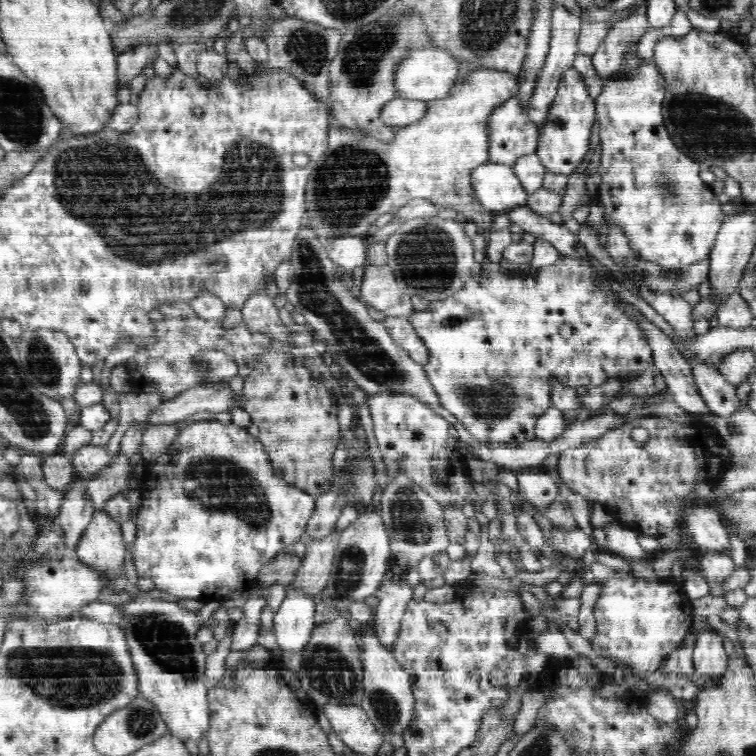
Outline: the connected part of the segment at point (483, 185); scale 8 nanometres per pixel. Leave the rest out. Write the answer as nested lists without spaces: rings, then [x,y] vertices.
[[[485,163],[470,172],[472,192],[484,211],[508,212],[524,208],[529,196],[508,165]]]

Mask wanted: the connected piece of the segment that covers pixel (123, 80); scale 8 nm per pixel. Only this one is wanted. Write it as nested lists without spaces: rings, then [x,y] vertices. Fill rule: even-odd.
[[[158,43],[131,47],[126,52],[117,54],[117,76],[122,86],[128,86],[138,77],[144,66],[150,66],[158,56]]]

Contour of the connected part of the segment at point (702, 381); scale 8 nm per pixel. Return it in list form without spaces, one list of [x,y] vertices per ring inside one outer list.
[[[690,360],[692,363],[694,383],[714,416],[729,418],[743,408],[736,386],[724,379],[716,367],[706,366],[697,360]]]

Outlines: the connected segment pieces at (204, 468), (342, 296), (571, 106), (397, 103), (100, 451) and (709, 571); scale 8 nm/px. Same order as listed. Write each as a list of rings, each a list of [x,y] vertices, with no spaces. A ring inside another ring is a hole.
[[[217,420],[196,421],[186,428],[180,429],[172,444],[159,455],[156,455],[154,460],[151,460],[144,477],[144,485],[139,488],[139,492],[141,493],[142,505],[136,514],[137,531],[132,548],[137,575],[139,578],[150,578],[158,590],[164,590],[164,592],[168,592],[168,594],[172,594],[179,599],[199,599],[204,605],[212,602],[212,600],[222,601],[233,592],[250,592],[256,585],[260,570],[270,560],[274,560],[282,550],[286,549],[286,546],[298,542],[300,536],[306,532],[308,520],[315,509],[316,499],[306,491],[300,491],[288,484],[280,474],[274,472],[273,464],[268,460],[263,444],[257,436],[252,438],[252,433],[248,432],[246,427],[234,426],[232,422],[226,426],[226,424]]]
[[[301,226],[291,251],[294,276],[285,295],[295,310],[304,316],[313,332],[314,340],[327,343],[334,362],[340,365],[341,370],[346,371],[367,396],[381,392],[410,393],[423,404],[432,406],[432,409],[450,424],[459,422],[442,407],[423,365],[414,362],[408,352],[394,342],[384,323],[372,319],[368,315],[367,304],[361,298],[354,297],[350,289],[341,282],[337,265],[329,258],[325,244],[319,242],[314,230]]]
[[[570,68],[563,72],[562,77],[563,85],[558,87],[557,94],[545,114],[543,132],[540,133],[535,155],[539,157],[547,171],[570,175],[577,170],[590,152],[590,140],[593,138],[597,112],[595,101],[588,93],[582,75],[574,68]]]
[[[396,95],[381,108],[378,116],[388,127],[404,127],[417,123],[428,112],[428,104],[423,100],[407,99]]]
[[[91,442],[75,452],[72,465],[78,477],[88,480],[109,467],[114,457],[115,454],[106,450],[105,447],[94,445]]]
[[[703,551],[700,568],[710,585],[710,594],[714,596],[726,594],[726,580],[737,569],[730,555],[714,551]]]

